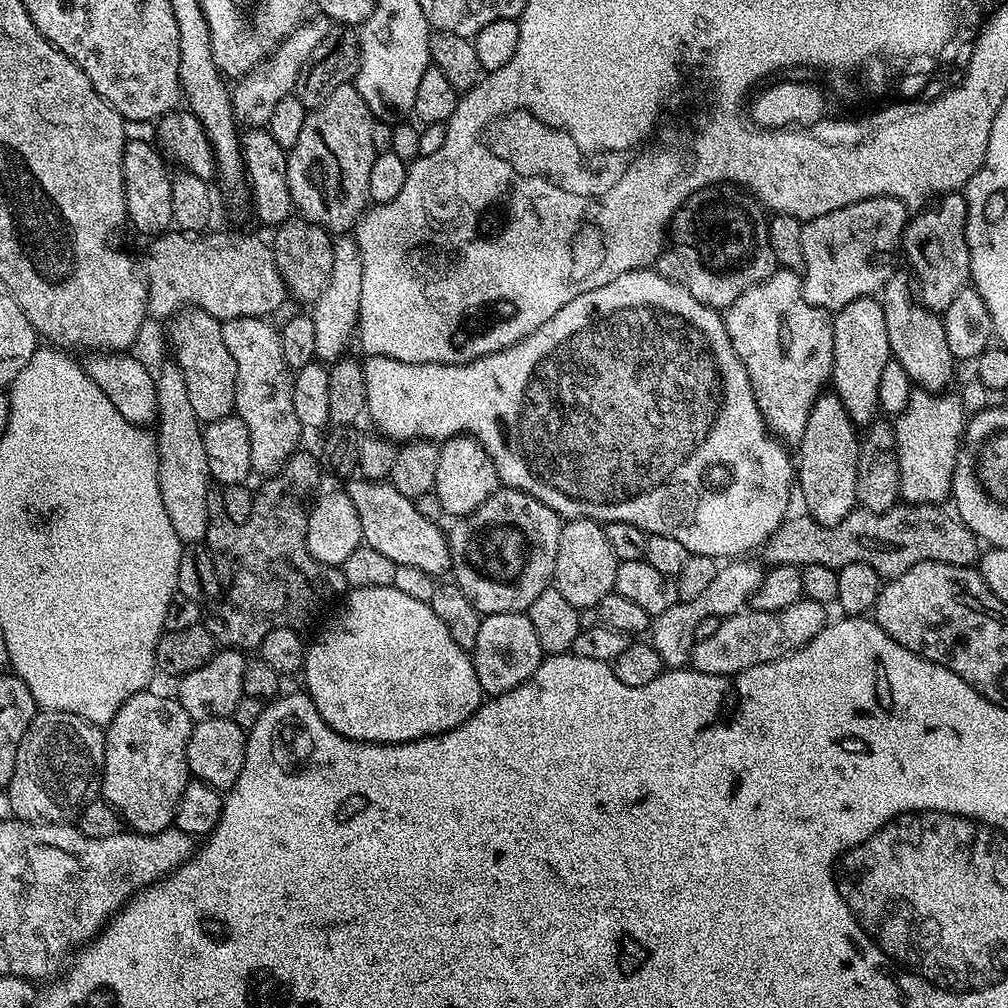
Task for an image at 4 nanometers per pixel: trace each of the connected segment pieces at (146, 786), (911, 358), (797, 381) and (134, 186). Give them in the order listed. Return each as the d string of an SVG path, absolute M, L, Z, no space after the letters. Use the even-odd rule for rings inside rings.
M153 690L135 692L114 714L104 732L104 778L102 796L117 812L131 831L147 834L163 832L173 827L178 798L188 784L190 773L187 766L187 740L194 722L182 710L180 701L171 695L159 696Z
M889 275L888 283L882 289L890 353L900 363L902 370L906 370L917 389L940 394L951 389L948 387L952 384L958 361L950 354L950 346L946 343L943 319L920 303L913 281L905 276Z
M776 270L773 271L771 276L767 276L763 282L750 286L750 290L743 292L743 294L727 308L723 313L723 317L724 329L730 338L730 342L734 346L734 354L738 354L738 358L746 370L748 381L752 387L752 393L756 399L756 405L758 406L758 410L764 416L764 424L768 427L769 433L785 445L799 446L802 442L802 434L806 434L806 422L810 418L814 402L825 391L826 385L832 378L832 363L834 362L834 330L832 329L832 316L830 315L829 309L814 306L807 300L804 296L804 281L801 273Z
M129 139L122 154L122 178L124 179L124 210L127 223L140 232L149 232L155 238L172 224L172 178L164 165L165 157L155 143Z

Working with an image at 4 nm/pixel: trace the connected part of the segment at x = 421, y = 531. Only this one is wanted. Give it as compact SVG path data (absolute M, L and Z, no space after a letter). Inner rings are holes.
M352 478L347 481L346 491L348 497L354 502L354 506L360 515L362 530L364 531L363 543L370 545L381 554L386 554L398 566L414 566L433 578L440 578L443 572L447 573L452 566L452 551L448 548L447 535L442 531L439 523L432 523L422 516L415 508L413 501L407 500L390 482L381 482L367 478Z

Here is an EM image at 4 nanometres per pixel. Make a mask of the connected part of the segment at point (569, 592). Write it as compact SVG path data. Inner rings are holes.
M568 520L560 529L558 538L558 558L552 575L554 586L565 598L570 606L575 608L594 608L606 594L614 589L614 574L618 561L614 558L614 550L610 550L610 542L606 542L604 524L594 520Z

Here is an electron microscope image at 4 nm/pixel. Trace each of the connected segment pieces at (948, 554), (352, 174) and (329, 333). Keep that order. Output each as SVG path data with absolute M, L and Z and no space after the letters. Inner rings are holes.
M933 504L897 506L882 514L854 510L833 528L822 526L807 514L789 515L764 541L762 560L768 566L821 564L837 570L862 562L866 566L874 566L882 578L906 574L906 570L918 566L918 562L975 565L982 551L976 533L955 515L947 516L940 511L944 510Z
M343 84L326 98L317 108L311 109L302 122L298 142L288 152L288 185L295 211L311 224L328 229L332 234L344 234L363 217L370 201L370 166L378 151L376 140L372 137L372 111L366 106L362 94L352 84Z
M344 234L333 243L334 270L330 270L330 282L316 299L310 315L314 322L316 360L331 366L345 355L348 343L353 343L360 323L362 302L362 258L360 248L351 235Z

